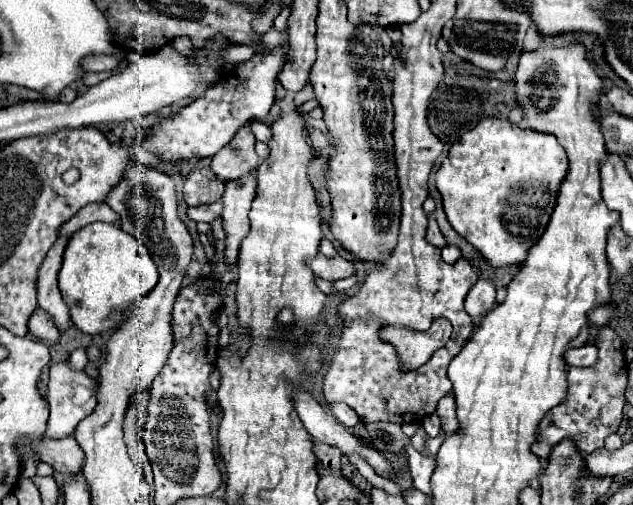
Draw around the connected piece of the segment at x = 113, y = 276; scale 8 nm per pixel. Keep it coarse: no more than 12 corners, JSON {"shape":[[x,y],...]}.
{"shape":[[114,223],[78,229],[58,273],[74,325],[104,331],[150,293],[150,251]]}

